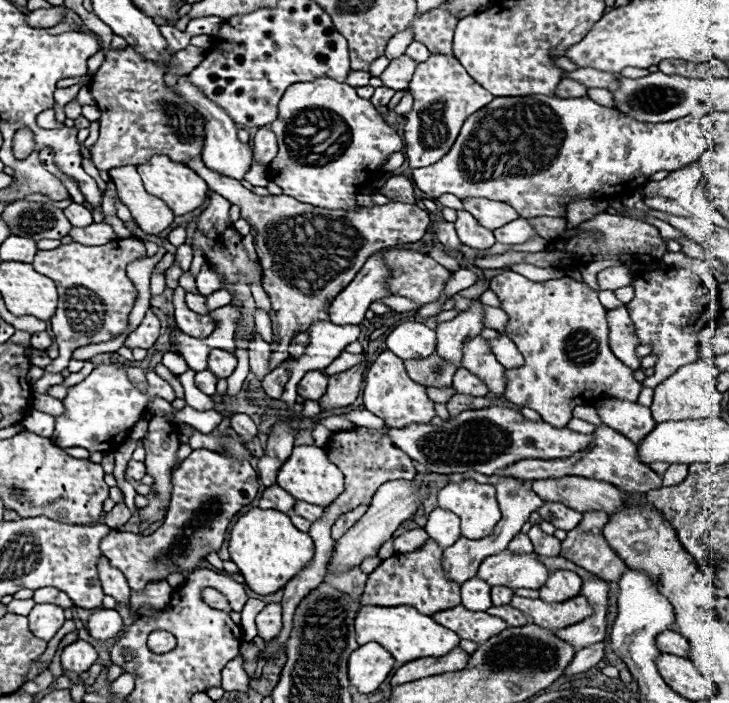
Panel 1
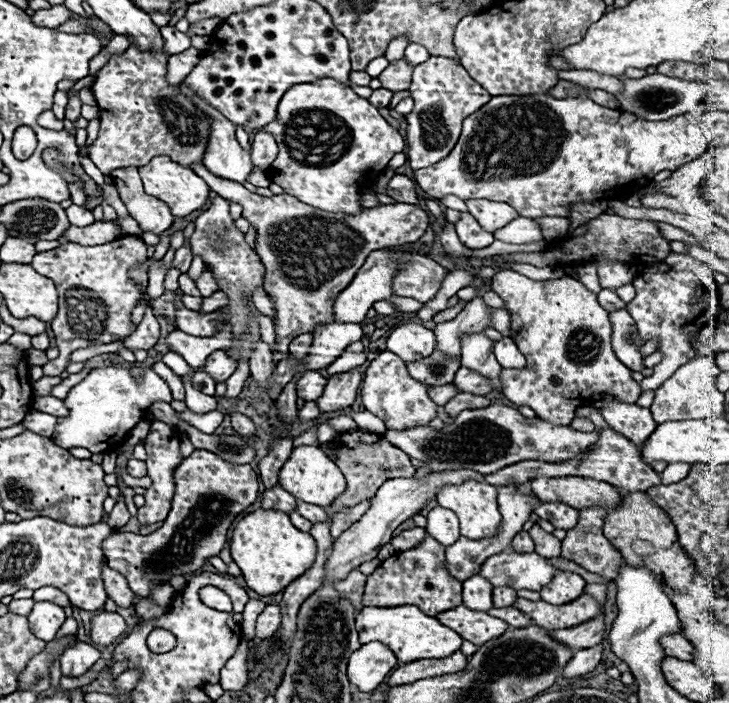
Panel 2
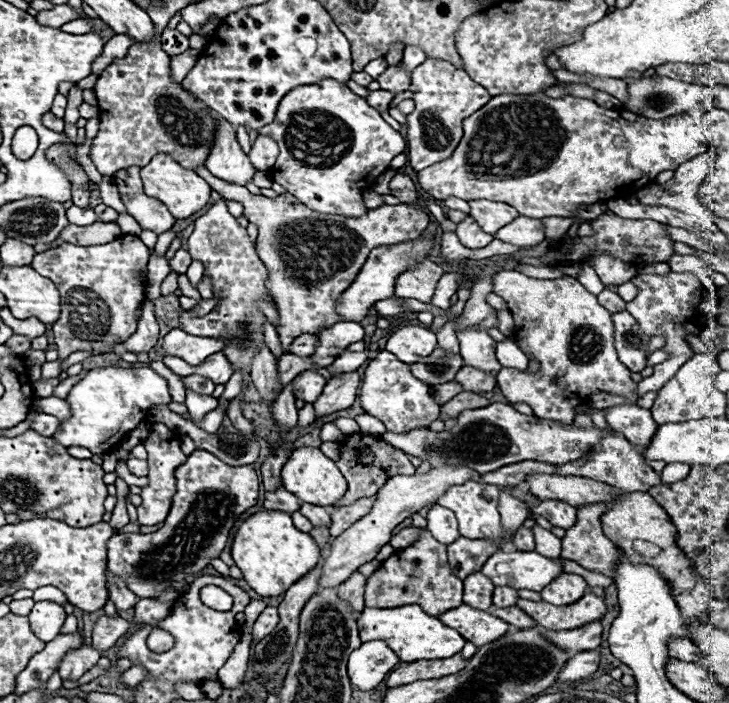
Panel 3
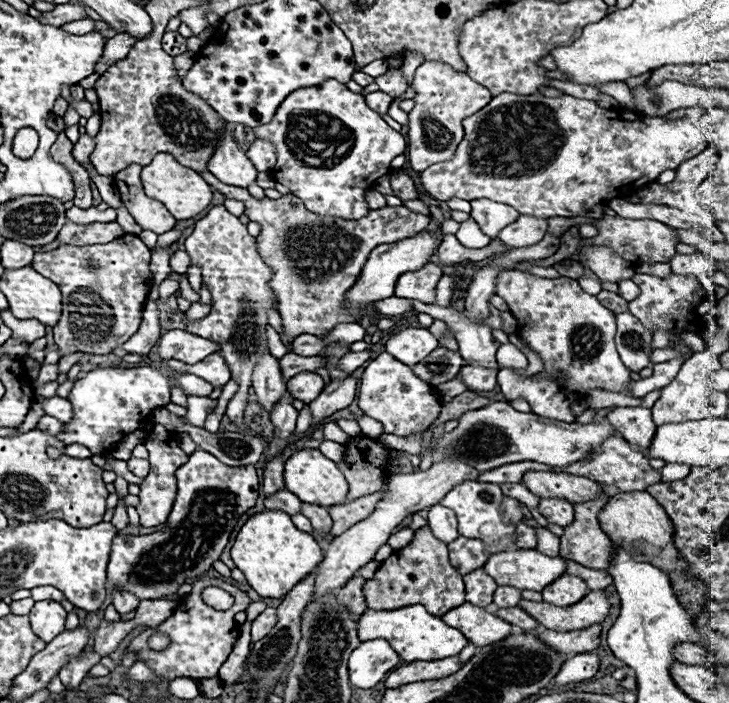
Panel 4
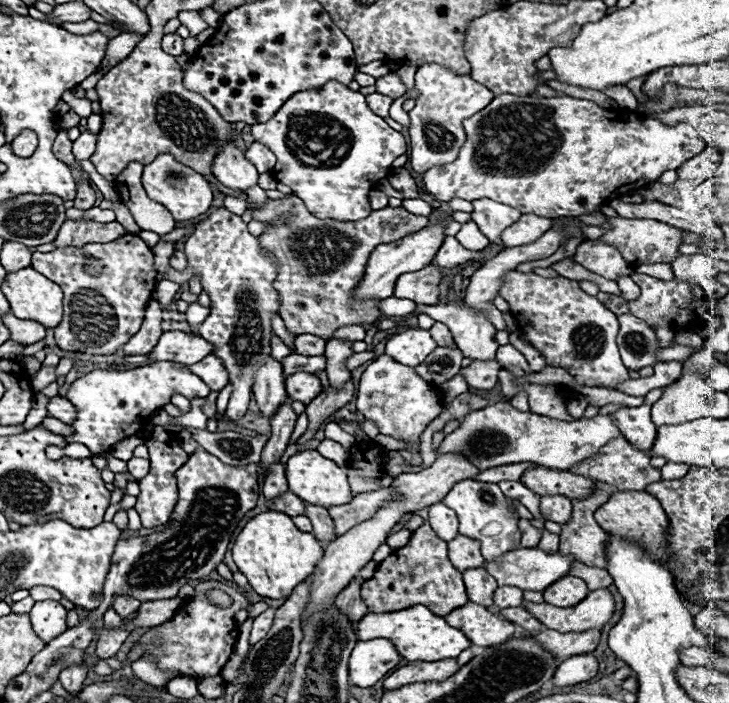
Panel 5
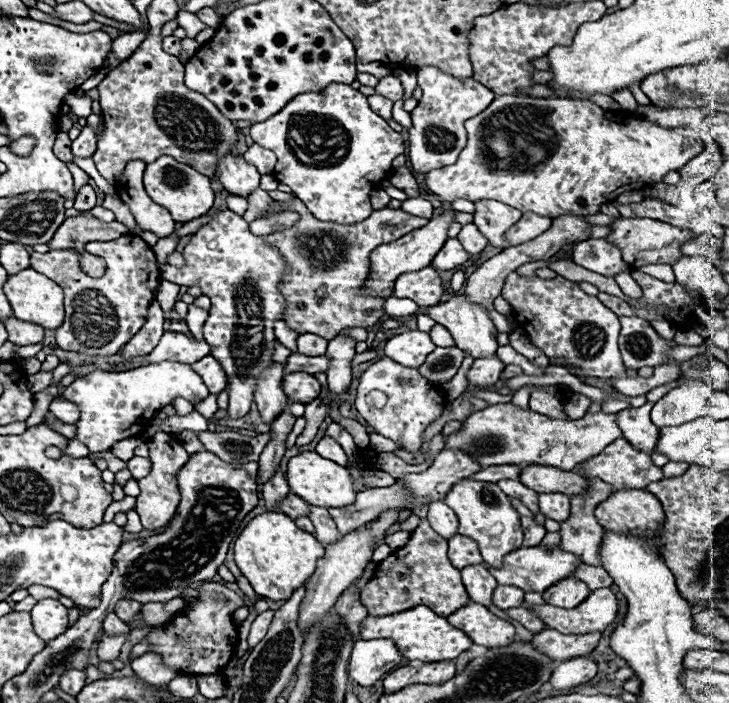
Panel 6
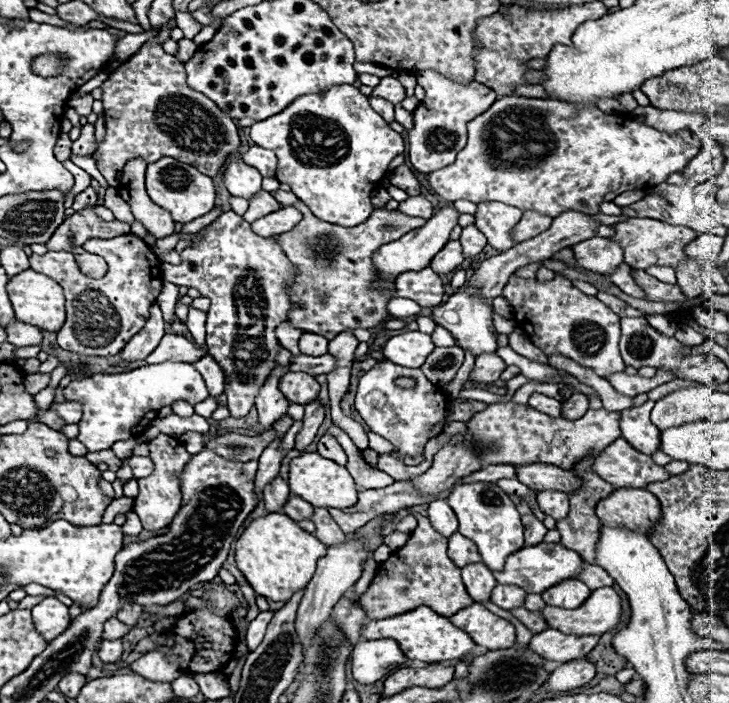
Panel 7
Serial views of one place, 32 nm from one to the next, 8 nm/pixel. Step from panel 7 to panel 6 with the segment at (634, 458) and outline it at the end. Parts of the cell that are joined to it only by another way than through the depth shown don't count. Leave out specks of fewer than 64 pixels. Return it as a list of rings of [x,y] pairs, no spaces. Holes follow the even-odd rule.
[[[618,438],[612,444],[608,444],[598,456],[594,456],[594,458],[586,460],[584,464],[580,464],[578,470],[580,470],[582,476],[600,478],[600,480],[612,484],[616,490],[644,490],[650,482],[658,482],[658,480],[664,478],[662,468],[652,464],[650,454],[632,448],[624,438]]]

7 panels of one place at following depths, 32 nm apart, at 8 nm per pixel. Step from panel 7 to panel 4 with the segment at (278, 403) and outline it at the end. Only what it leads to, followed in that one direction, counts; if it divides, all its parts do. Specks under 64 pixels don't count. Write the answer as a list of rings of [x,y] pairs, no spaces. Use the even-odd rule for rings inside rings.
[[[264,352],[258,358],[258,362],[254,364],[252,386],[254,386],[256,394],[258,394],[260,406],[264,406],[268,412],[280,400],[282,392],[286,392],[286,384],[280,378],[278,360],[270,352]]]

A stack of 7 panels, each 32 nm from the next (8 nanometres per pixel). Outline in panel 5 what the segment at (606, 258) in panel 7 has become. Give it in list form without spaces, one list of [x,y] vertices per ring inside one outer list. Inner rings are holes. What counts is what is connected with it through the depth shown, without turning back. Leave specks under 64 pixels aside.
[[[594,240],[582,242],[574,254],[574,260],[606,280],[618,280],[620,276],[634,274],[632,264],[628,264],[616,248]]]

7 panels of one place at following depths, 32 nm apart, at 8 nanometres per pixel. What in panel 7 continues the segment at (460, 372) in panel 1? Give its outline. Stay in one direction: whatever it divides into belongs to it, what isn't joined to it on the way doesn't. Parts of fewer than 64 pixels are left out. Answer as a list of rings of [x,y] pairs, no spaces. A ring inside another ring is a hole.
[[[486,354],[486,356],[478,356],[476,364],[470,372],[470,380],[474,384],[484,384],[490,386],[498,380],[498,376],[504,372],[506,364],[502,362],[502,358],[498,358],[496,354]]]

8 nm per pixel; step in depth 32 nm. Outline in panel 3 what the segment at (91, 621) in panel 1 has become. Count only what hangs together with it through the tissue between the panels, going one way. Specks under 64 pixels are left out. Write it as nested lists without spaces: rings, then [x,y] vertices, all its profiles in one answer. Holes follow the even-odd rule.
[[[100,616],[92,628],[92,646],[96,646],[100,652],[112,648],[116,640],[128,632],[130,626],[132,624],[128,624],[120,616]]]

